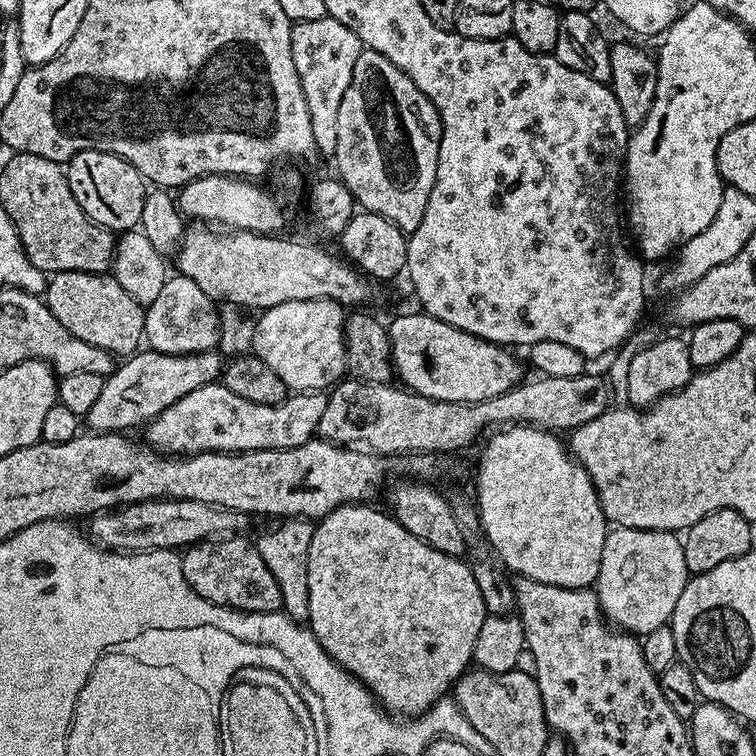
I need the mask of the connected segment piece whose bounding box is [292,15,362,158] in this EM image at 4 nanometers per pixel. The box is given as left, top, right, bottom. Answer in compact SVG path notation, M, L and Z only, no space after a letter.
M326 15L314 22L293 23L292 53L294 66L298 70L298 78L302 82L302 94L306 94L306 106L310 110L310 126L314 130L316 151L321 157L335 157L338 146L338 106L342 106L342 98L346 94L346 86L350 86L350 78L354 78L354 65L358 63L358 54L362 45L358 34L334 17Z

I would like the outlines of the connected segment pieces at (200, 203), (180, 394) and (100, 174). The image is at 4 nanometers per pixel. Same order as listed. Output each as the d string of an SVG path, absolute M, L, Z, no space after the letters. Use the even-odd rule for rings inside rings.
M203 176L202 178L198 178L197 180L192 180L189 184L185 184L183 188L179 189L178 192L178 203L180 206L181 212L184 213L185 217L189 221L192 222L203 222L205 225L208 226L219 226L221 229L224 230L239 230L242 232L259 232L261 236L270 236L273 234L280 234L283 233L285 230L284 228L284 212L282 209L276 205L276 200L274 197L271 196L270 193L267 192L264 188L259 188L259 183L253 182L251 179L248 178L237 178L234 176Z
M216 350L188 354L137 351L123 362L117 363L116 368L105 379L102 395L88 411L87 427L93 432L123 433L128 430L124 428L147 425L149 420L162 414L166 406L174 406L178 398L186 398L186 394L221 379L222 359L220 360L218 353Z
M91 148L67 161L66 171L70 190L74 198L78 198L78 206L82 206L82 210L95 224L111 228L116 234L135 229L139 225L146 181L133 164L120 156Z

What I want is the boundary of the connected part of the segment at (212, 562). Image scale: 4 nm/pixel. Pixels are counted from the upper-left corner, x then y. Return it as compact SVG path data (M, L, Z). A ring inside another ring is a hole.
M237 534L229 540L204 540L183 549L182 574L186 574L190 590L206 598L206 602L214 602L214 606L254 614L281 611L282 592L278 590L278 582L274 582L274 574L270 574L266 562L262 562L262 554L258 554L255 543L246 537Z

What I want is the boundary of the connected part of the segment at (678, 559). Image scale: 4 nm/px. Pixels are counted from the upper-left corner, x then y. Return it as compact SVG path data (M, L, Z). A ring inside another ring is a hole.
M613 527L604 539L602 566L598 570L594 591L605 620L613 628L643 638L671 621L674 606L678 606L678 597L682 595L682 590L686 590L689 579L684 542L677 533Z

